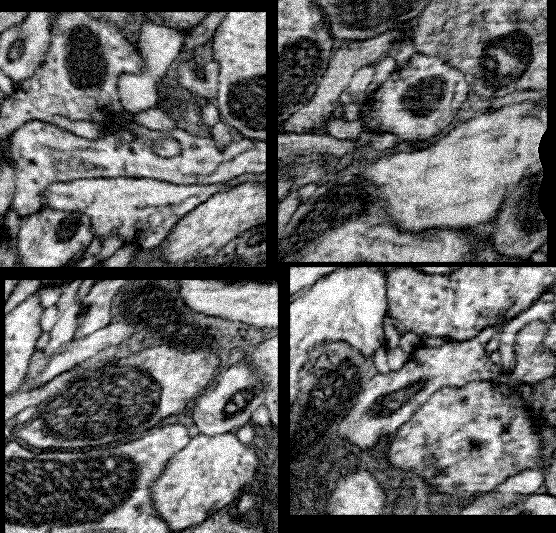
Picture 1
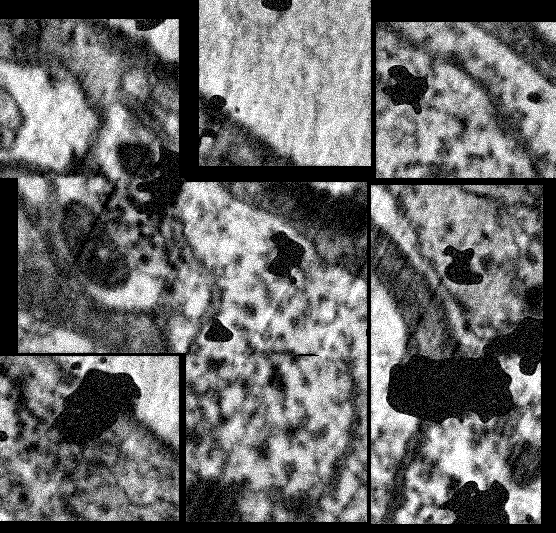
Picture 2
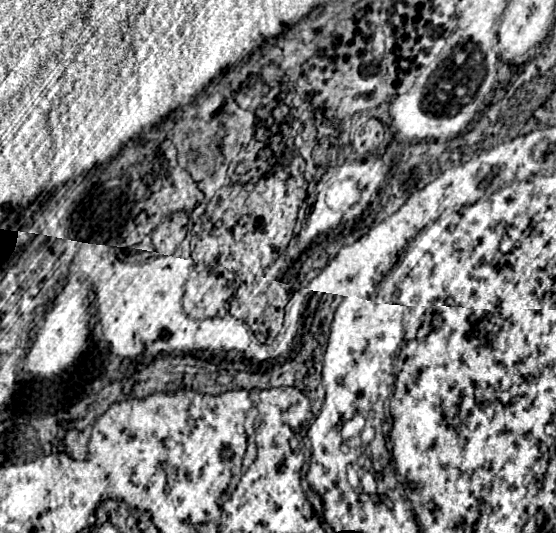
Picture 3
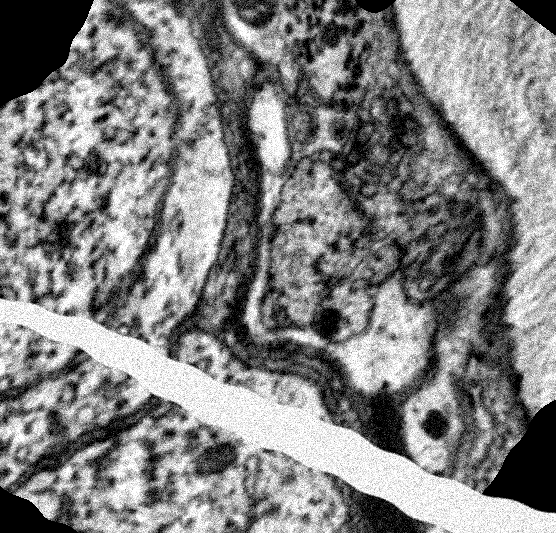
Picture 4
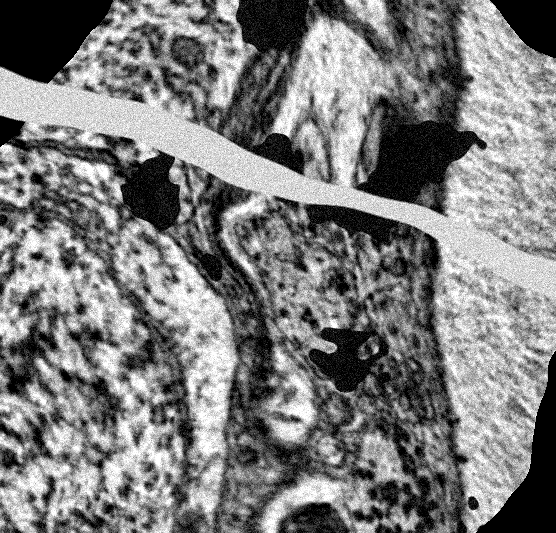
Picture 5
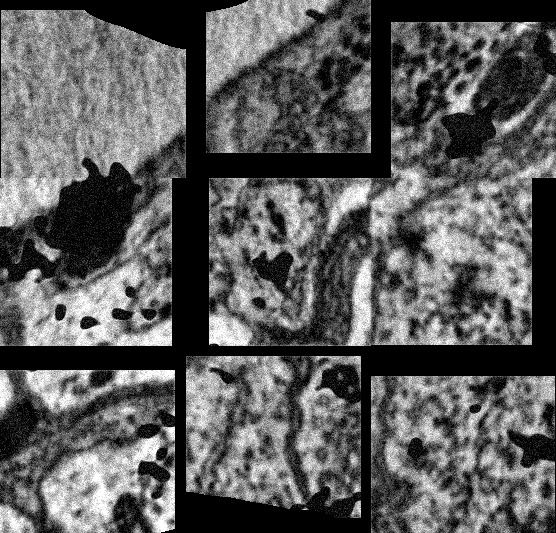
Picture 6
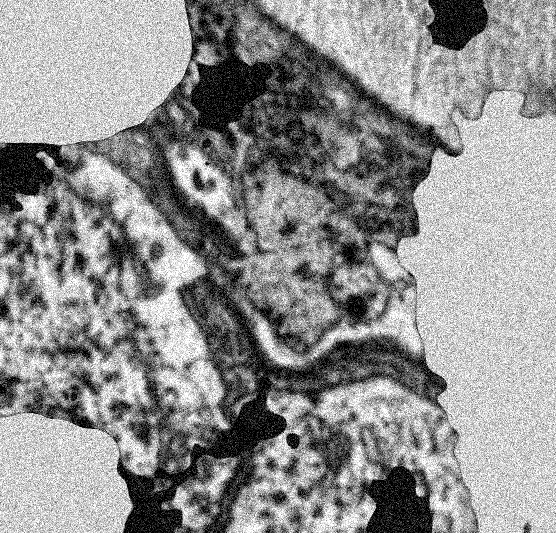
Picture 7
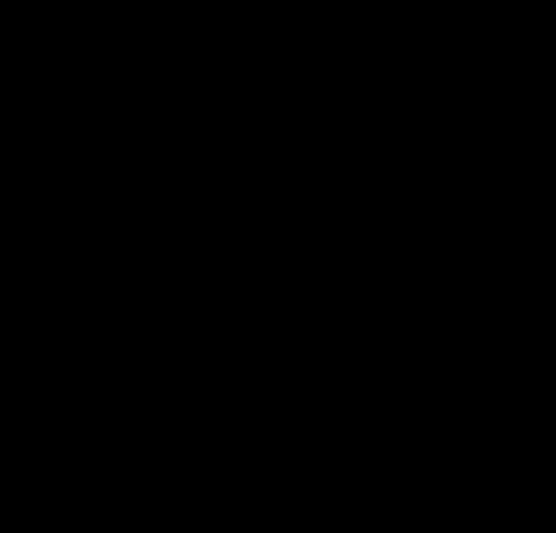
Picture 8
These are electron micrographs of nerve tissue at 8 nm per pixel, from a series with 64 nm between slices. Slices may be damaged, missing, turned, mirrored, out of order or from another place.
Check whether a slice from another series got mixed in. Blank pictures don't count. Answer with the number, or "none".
1

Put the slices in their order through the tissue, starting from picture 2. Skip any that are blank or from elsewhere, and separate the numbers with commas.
2, 4, 7, 5, 3, 6

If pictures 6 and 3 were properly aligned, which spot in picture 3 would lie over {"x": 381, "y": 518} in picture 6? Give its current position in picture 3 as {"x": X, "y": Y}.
{"x": 388, "y": 509}

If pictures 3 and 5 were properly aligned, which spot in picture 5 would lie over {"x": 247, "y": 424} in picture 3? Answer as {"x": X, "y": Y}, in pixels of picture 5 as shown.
{"x": 196, "y": 87}

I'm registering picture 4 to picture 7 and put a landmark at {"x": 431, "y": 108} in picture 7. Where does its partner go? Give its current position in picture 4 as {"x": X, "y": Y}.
{"x": 524, "y": 187}

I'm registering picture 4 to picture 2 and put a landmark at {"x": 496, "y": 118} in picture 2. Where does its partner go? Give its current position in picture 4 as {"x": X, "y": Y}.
{"x": 161, "y": 145}

